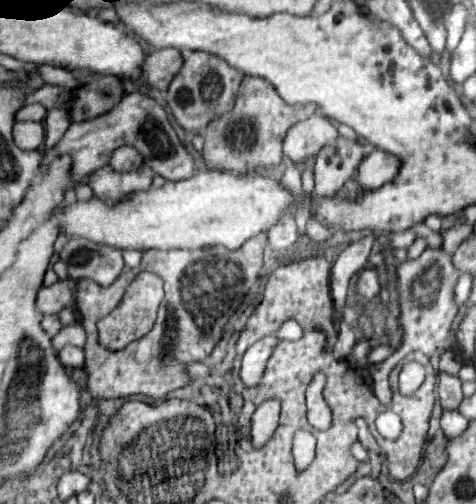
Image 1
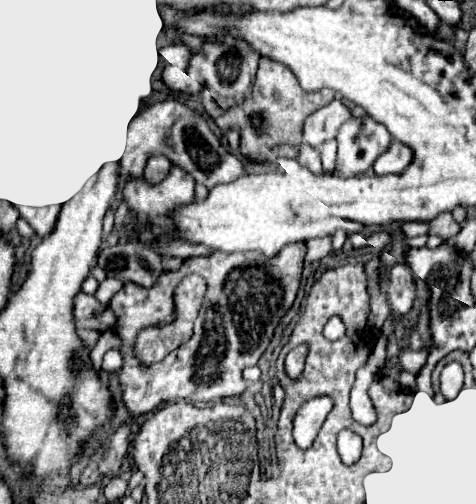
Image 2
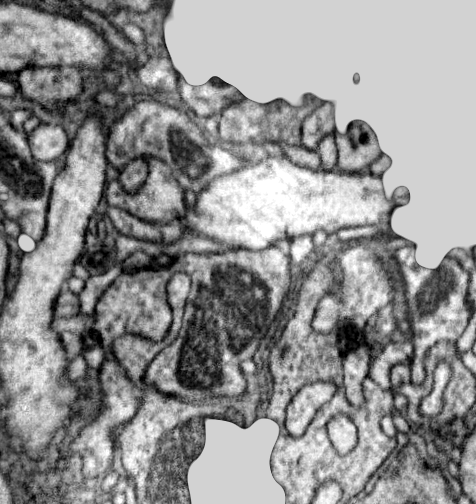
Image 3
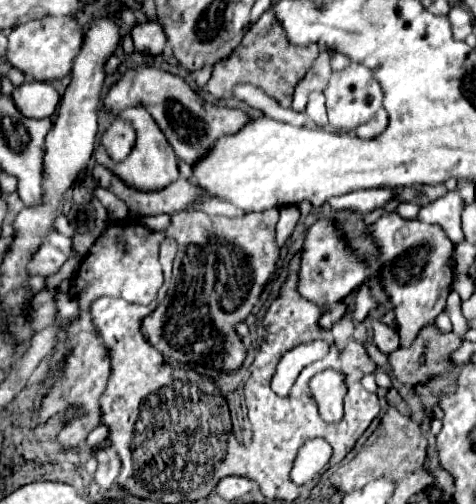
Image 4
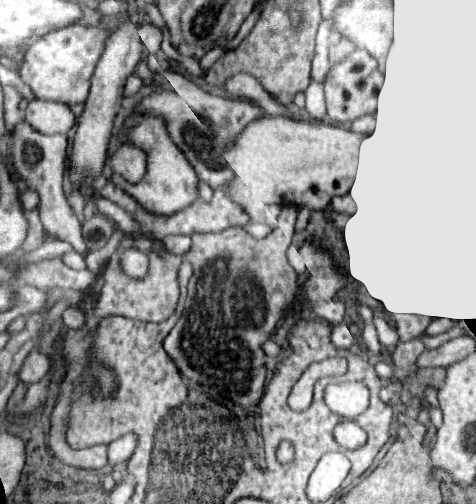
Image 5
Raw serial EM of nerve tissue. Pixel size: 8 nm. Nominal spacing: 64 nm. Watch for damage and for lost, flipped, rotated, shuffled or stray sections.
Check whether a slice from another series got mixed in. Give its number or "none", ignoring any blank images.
none

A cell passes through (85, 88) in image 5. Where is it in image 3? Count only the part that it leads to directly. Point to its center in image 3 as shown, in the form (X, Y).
(47, 87)

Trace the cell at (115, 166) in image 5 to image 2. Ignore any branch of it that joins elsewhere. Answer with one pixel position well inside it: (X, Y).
(159, 168)

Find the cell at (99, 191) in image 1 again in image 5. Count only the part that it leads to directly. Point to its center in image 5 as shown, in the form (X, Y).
(170, 185)

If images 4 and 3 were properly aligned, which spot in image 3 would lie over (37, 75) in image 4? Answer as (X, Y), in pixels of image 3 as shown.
(45, 118)

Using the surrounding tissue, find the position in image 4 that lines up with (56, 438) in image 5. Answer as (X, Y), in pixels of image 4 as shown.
(39, 420)

